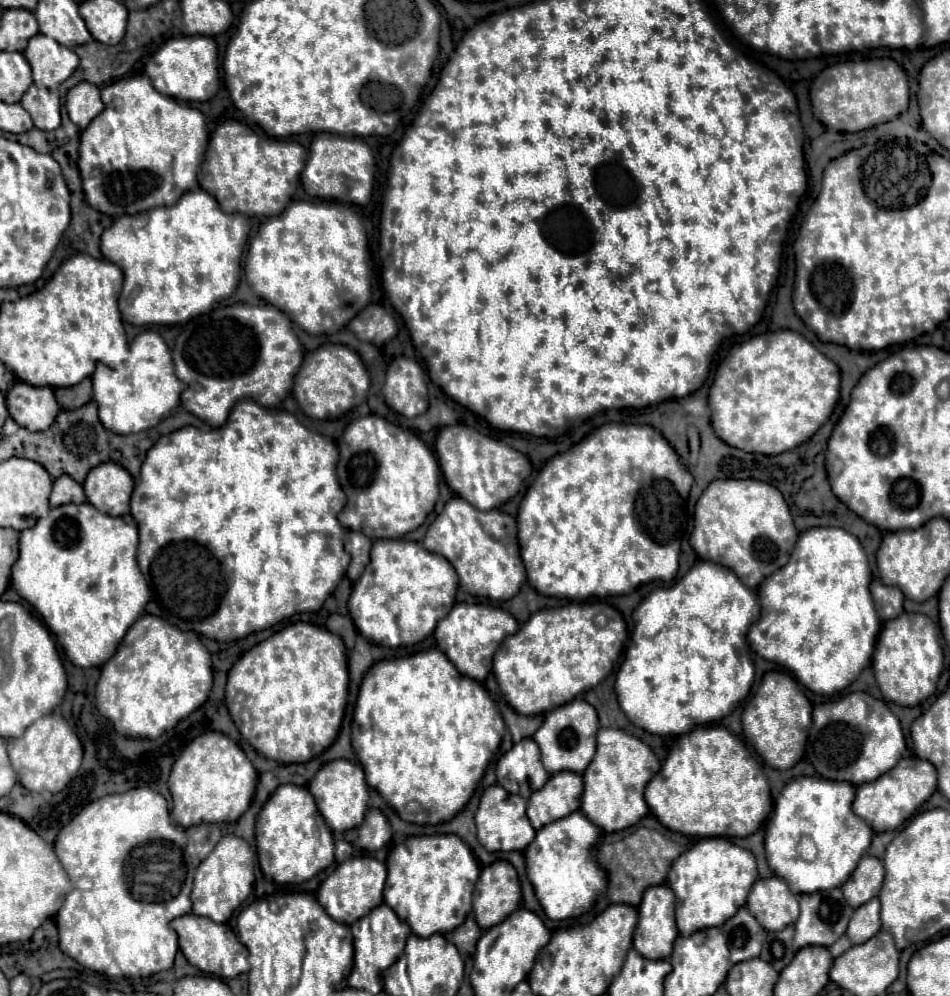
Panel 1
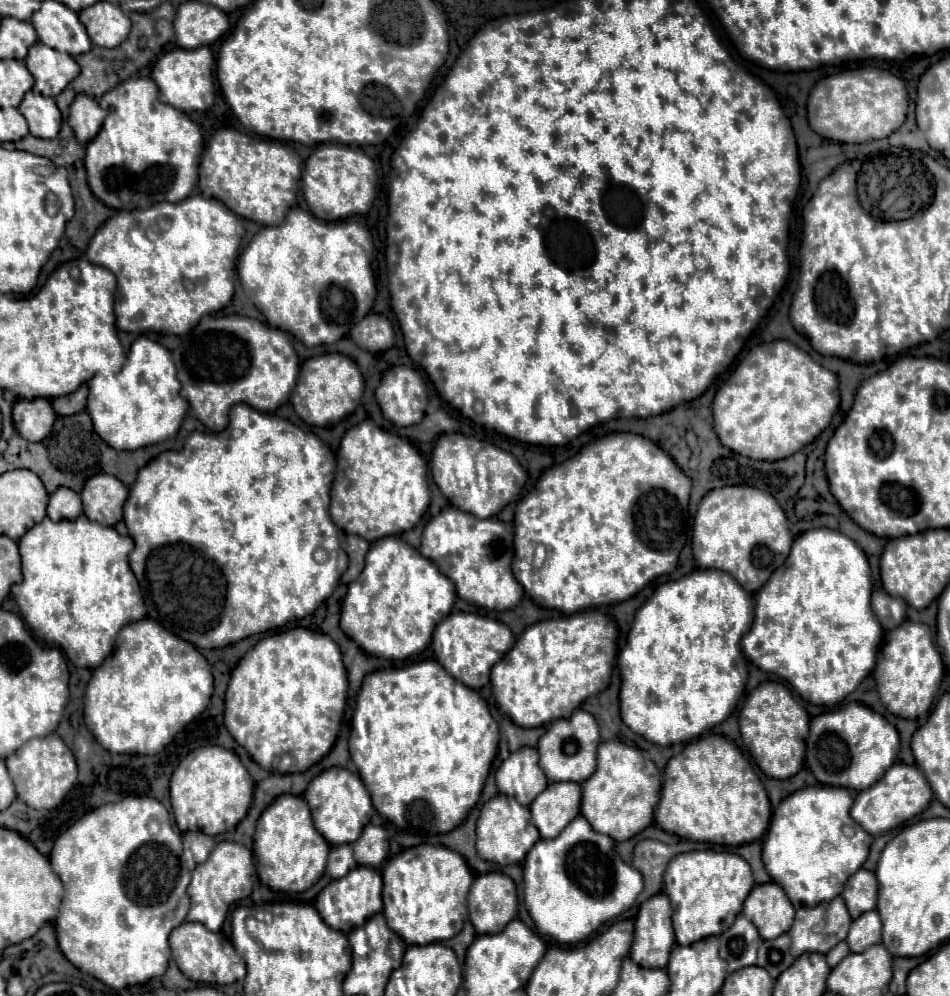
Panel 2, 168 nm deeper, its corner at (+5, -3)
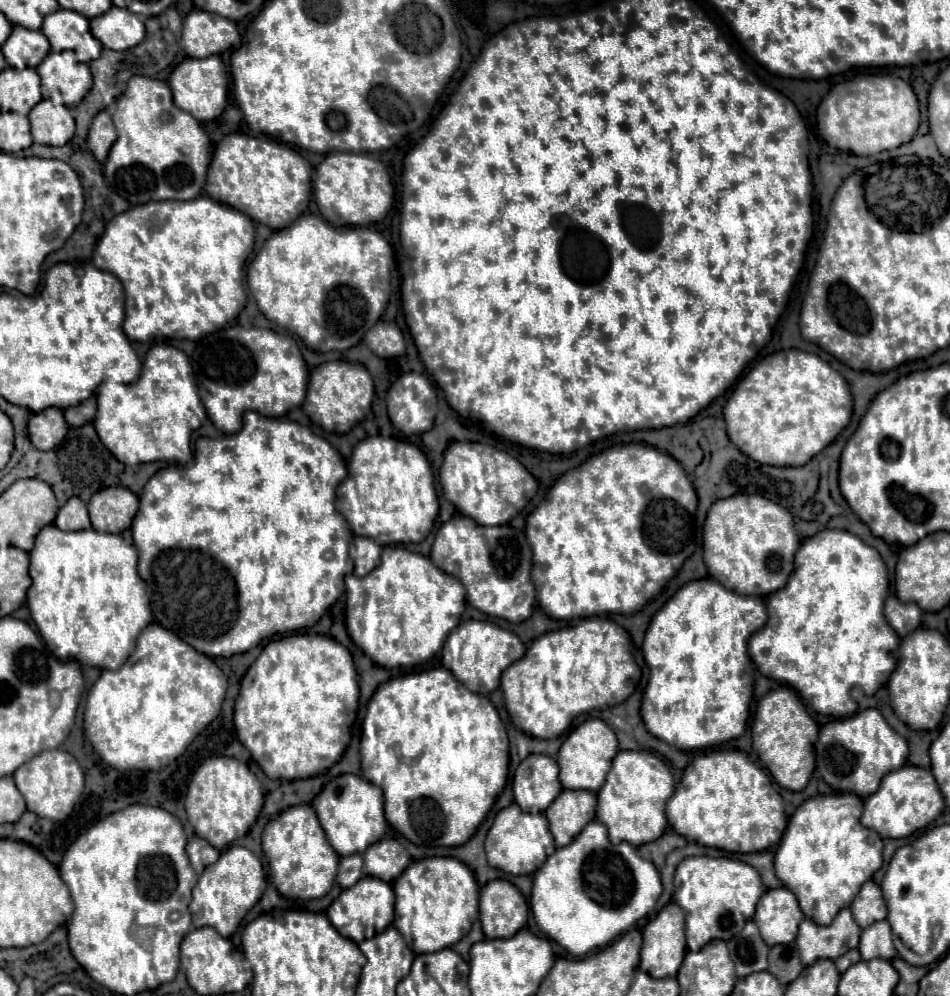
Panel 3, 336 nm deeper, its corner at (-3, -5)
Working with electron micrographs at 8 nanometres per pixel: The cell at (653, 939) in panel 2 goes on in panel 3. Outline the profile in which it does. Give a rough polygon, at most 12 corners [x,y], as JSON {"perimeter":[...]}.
{"perimeter":[[676,903],[644,927],[640,969],[676,977],[684,911]]}

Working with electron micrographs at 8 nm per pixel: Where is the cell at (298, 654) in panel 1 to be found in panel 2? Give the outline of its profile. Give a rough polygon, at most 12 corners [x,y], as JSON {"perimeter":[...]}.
{"perimeter":[[310,629],[236,665],[224,725],[252,759],[302,773],[346,705],[340,647]]}

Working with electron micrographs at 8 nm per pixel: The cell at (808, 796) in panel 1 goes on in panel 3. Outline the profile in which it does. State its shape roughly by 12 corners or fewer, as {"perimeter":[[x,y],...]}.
{"perimeter":[[856,793],[810,797],[774,855],[804,915],[832,923],[882,865]]}

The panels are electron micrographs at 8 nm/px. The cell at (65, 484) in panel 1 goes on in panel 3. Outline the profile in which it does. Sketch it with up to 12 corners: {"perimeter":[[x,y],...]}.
{"perimeter":[[80,497],[60,507],[54,523],[62,531],[92,527]]}

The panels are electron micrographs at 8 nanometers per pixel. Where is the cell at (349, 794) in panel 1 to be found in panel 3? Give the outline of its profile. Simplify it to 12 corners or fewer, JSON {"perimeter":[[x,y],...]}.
{"perimeter":[[338,775],[312,801],[342,857],[384,837],[380,787]]}

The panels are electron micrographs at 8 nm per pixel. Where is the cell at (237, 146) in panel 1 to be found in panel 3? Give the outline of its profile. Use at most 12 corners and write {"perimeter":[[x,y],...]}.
{"perimeter":[[230,133],[204,191],[280,229],[306,211],[310,163]]}

